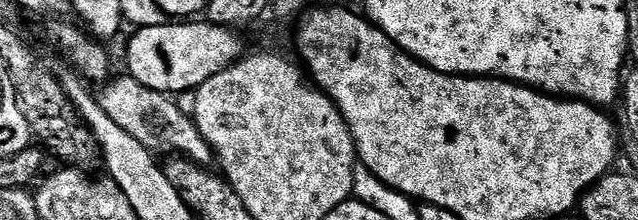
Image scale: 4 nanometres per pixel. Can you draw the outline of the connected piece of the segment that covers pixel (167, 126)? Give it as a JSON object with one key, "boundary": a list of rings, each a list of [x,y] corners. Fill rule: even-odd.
{"boundary":[[[130,75],[116,76],[108,80],[98,90],[97,100],[101,111],[121,127],[121,131],[129,131],[137,143],[141,143],[152,153],[159,155],[175,154],[180,157],[187,157],[197,164],[207,167],[212,164],[213,154],[209,143],[201,135],[201,131],[195,125],[190,116],[183,114],[183,109],[178,105],[178,100],[172,99],[166,93],[158,93],[133,79]],[[211,161],[211,162],[210,162]]]}

